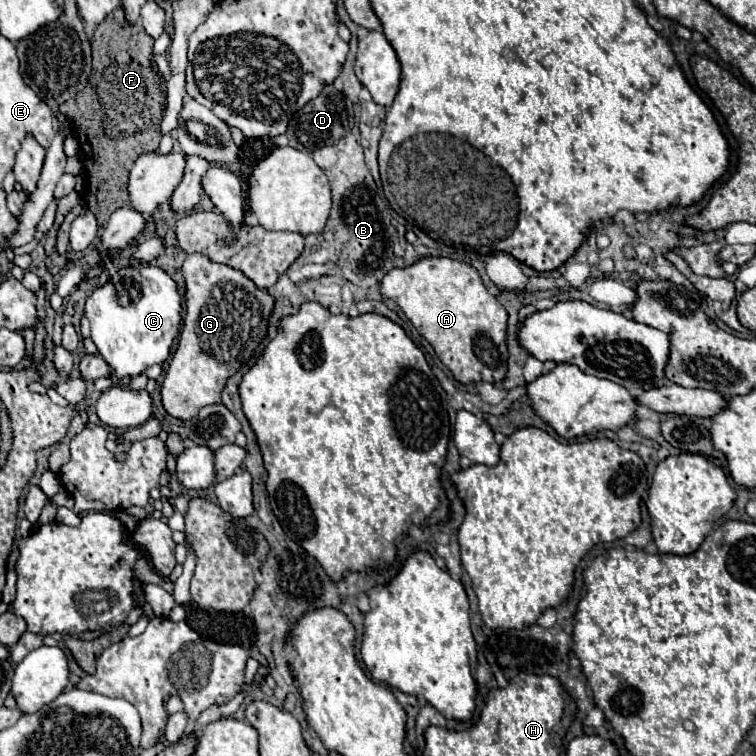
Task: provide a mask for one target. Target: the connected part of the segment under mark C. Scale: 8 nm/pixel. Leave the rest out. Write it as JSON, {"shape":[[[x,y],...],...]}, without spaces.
{"shape":[[[126,265],[118,273],[110,277],[110,281],[102,287],[98,287],[88,299],[86,299],[86,317],[92,325],[92,341],[96,343],[102,357],[108,361],[108,365],[114,369],[118,377],[130,377],[144,373],[146,367],[154,363],[164,363],[170,355],[170,349],[174,345],[174,339],[180,333],[180,317],[182,305],[180,295],[176,289],[176,283],[172,277],[168,277],[162,269],[152,265]]]}

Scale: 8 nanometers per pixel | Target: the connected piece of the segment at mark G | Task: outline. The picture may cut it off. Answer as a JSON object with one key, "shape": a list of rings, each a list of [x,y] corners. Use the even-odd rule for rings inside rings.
{"shape":[[[200,253],[188,255],[180,271],[186,281],[186,317],[160,393],[164,409],[186,421],[196,417],[200,407],[218,403],[226,379],[252,357],[266,335],[274,299],[240,271],[212,263]]]}

